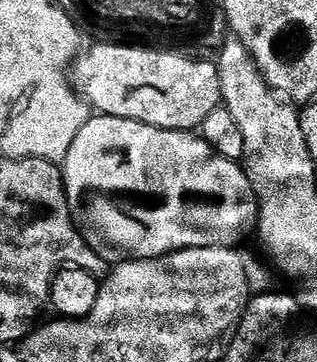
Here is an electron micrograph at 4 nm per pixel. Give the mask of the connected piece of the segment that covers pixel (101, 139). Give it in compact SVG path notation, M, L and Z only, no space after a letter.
M97 114L89 118L88 123L74 137L74 145L70 145L70 153L64 158L62 164L65 193L68 195L68 205L78 216L79 222L89 227L100 239L105 239L110 246L122 254L128 255L133 260L159 259L161 255L170 255L174 251L185 251L195 247L232 247L244 231L257 226L258 200L252 190L252 183L248 180L248 173L235 159L227 159L218 154L213 147L199 134L191 131L171 131L166 128L158 128L154 125L139 123L138 120L119 119L116 116Z

